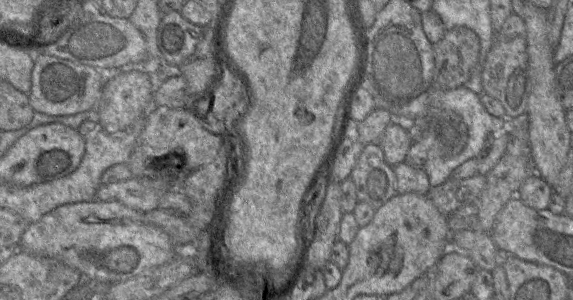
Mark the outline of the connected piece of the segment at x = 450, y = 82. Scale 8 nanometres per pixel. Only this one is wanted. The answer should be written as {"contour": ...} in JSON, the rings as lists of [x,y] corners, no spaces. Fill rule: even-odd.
{"contour":[[[459,26],[447,30],[443,38],[433,45],[433,50],[435,60],[433,87],[435,89],[453,90],[464,86],[470,79],[472,71],[478,64],[480,41],[473,30]]]}

